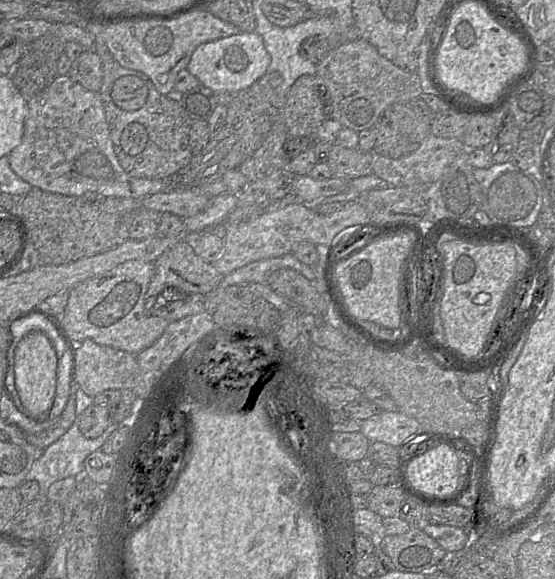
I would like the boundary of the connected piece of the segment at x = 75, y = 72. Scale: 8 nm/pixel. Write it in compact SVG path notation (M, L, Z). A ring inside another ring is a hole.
M84 50L73 61L68 76L85 89L99 92L103 78L100 56L93 50Z

